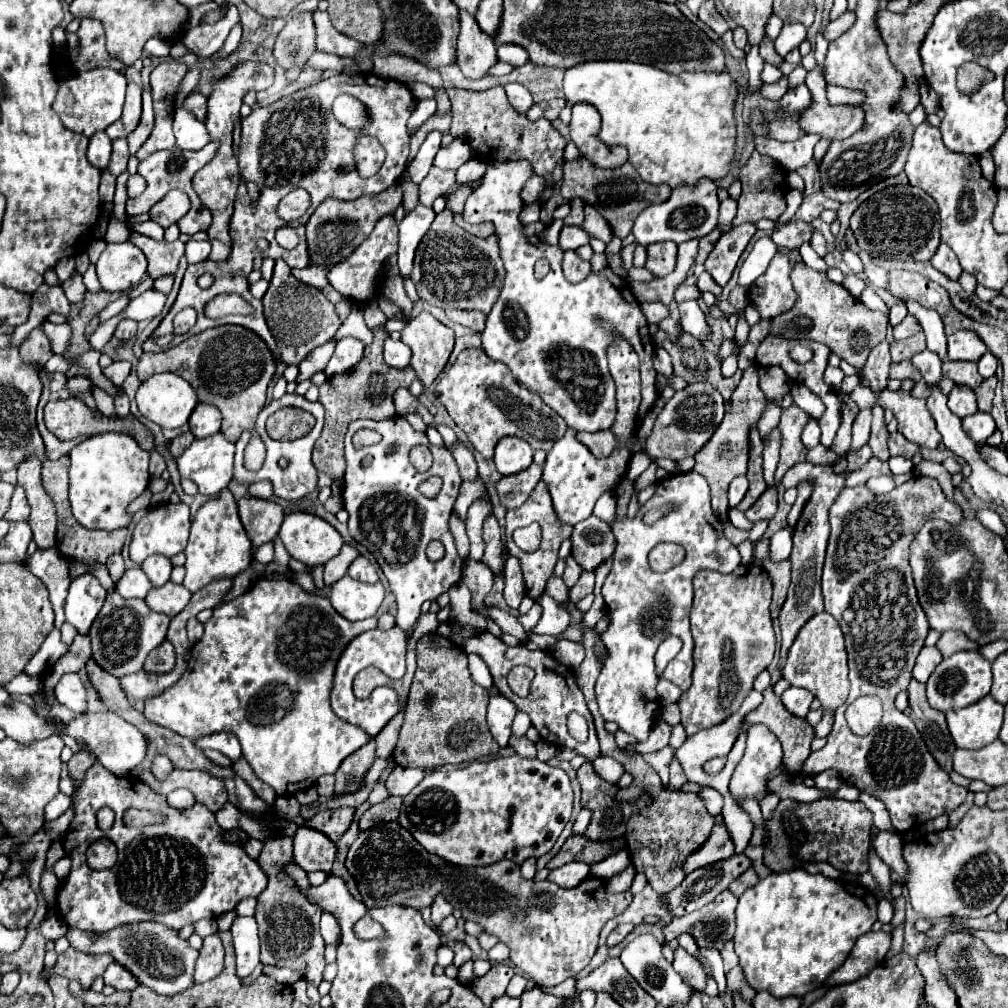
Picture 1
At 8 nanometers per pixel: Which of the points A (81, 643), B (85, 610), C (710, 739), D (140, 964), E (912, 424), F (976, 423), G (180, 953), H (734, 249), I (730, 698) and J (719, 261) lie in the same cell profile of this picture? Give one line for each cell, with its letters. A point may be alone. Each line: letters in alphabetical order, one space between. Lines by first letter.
A
B
C
D G
E
F
H J
I

